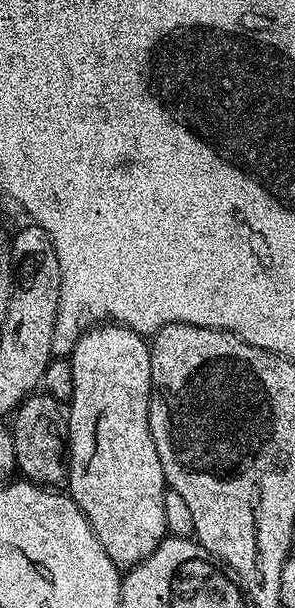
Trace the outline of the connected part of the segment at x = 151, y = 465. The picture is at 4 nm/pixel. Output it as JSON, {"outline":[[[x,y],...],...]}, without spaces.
{"outline":[[[99,324],[88,329],[77,340],[77,344],[71,349],[69,363],[71,362],[71,410],[66,415],[67,419],[67,444],[69,447],[69,469],[67,471],[67,486],[73,501],[81,508],[85,520],[93,528],[97,540],[101,540],[101,548],[120,568],[130,568],[139,562],[146,560],[151,553],[168,537],[165,524],[165,504],[163,497],[168,484],[163,479],[161,460],[157,456],[157,448],[153,444],[153,436],[149,428],[149,404],[151,403],[151,348],[148,339],[138,334],[132,327],[122,324]]]}

